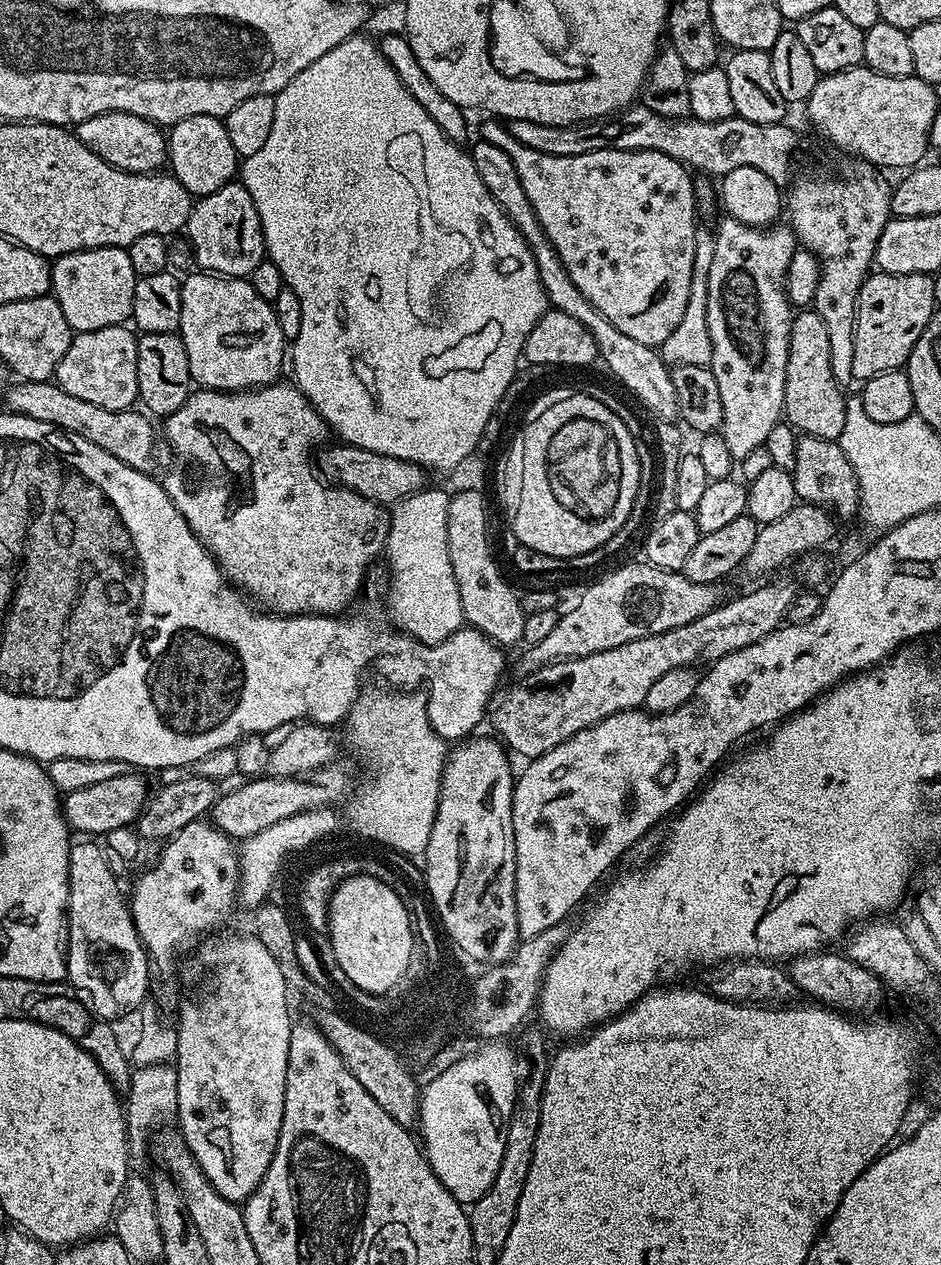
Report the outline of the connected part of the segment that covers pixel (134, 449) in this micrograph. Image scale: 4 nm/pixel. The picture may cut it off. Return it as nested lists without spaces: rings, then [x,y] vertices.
[[[20,380],[14,384],[7,389],[9,413],[29,416],[53,424],[55,428],[78,434],[94,442],[94,446],[102,446],[106,454],[114,454],[118,462],[126,462],[126,466],[139,472],[151,473],[152,468],[158,467],[160,459],[166,456],[166,444],[157,425],[155,428],[151,424],[153,421],[143,411],[136,412],[132,408],[121,412],[102,410],[102,406],[94,406],[94,402],[82,402],[82,398],[74,398],[74,394],[66,394],[66,390],[62,390],[59,384],[46,380]]]

